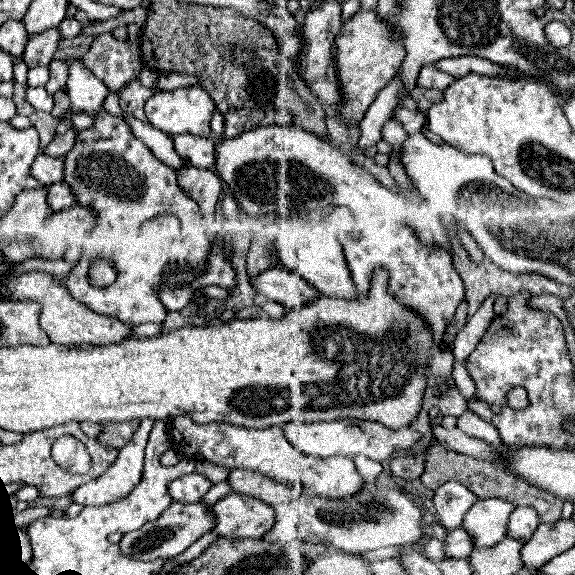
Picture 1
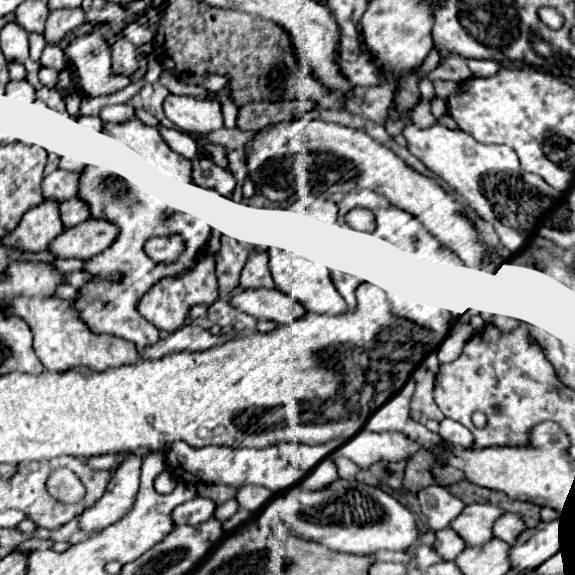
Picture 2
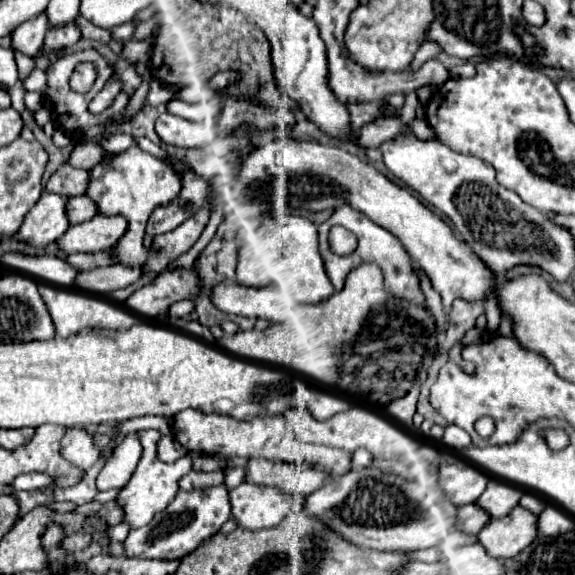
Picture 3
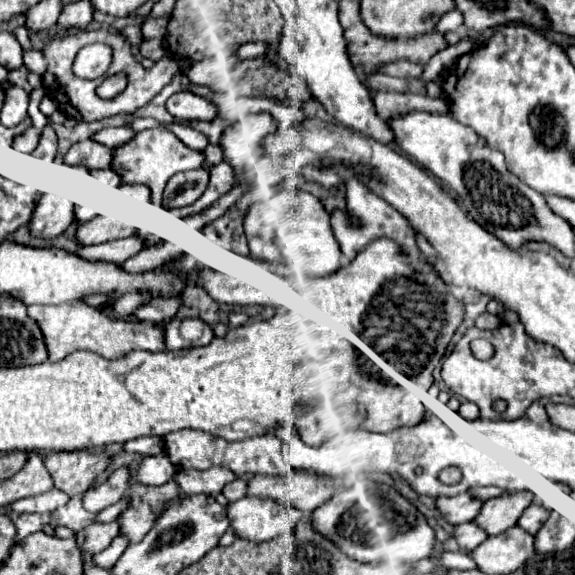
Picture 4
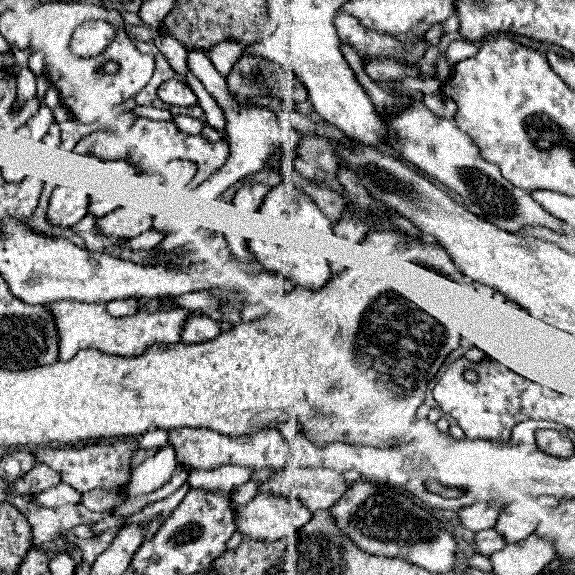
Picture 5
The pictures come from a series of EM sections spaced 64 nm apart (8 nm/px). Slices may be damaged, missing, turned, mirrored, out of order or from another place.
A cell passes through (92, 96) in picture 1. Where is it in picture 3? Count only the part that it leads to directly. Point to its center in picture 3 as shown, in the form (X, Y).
(72, 109)

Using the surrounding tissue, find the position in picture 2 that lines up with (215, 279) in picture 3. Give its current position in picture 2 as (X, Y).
(222, 278)

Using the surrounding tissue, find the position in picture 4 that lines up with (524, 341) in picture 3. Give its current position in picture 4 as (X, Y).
(533, 322)

